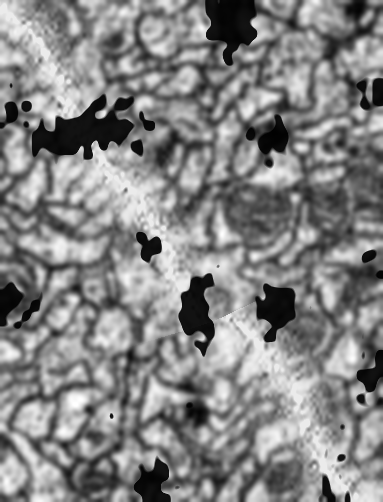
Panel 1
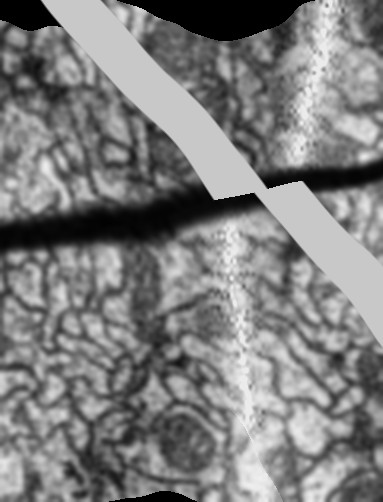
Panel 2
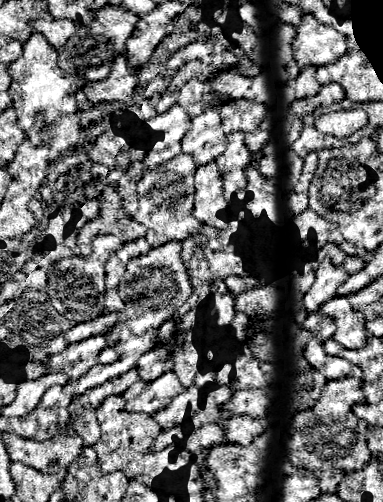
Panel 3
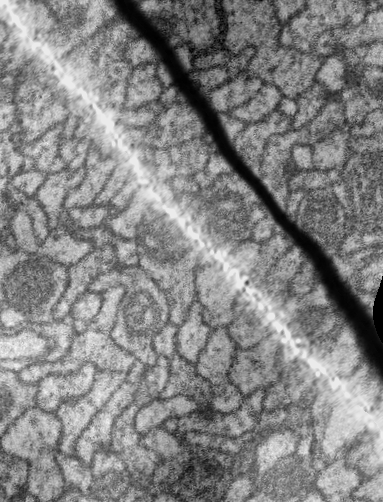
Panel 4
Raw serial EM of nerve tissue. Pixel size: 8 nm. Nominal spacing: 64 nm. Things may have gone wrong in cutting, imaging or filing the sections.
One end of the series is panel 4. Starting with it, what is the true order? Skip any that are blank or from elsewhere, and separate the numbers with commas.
4, 2, 3, 1

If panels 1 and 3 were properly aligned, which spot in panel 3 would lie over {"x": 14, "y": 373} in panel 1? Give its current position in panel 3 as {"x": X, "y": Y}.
{"x": 320, "y": 104}

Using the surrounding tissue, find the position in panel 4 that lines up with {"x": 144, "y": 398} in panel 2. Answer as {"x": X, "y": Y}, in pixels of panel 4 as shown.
{"x": 66, "y": 236}

